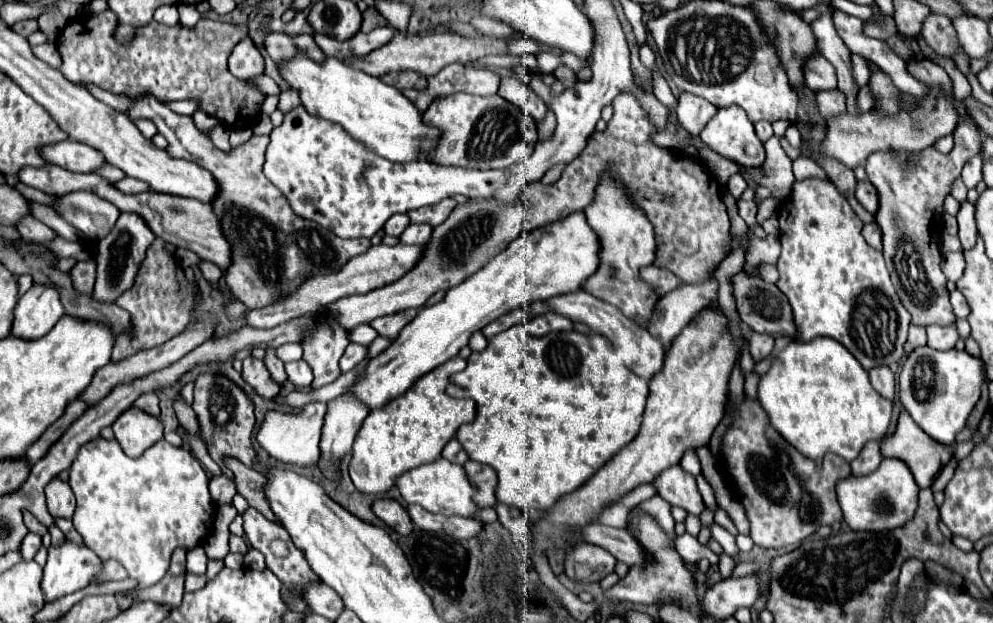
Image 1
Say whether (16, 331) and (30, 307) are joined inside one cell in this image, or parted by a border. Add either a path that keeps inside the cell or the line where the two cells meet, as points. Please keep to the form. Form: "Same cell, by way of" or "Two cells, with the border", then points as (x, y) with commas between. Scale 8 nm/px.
Same cell, by way of (24, 318)

